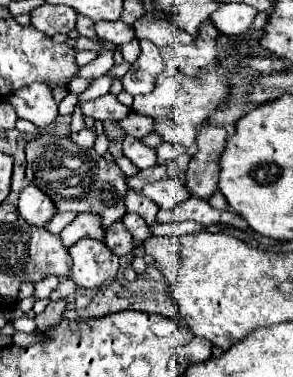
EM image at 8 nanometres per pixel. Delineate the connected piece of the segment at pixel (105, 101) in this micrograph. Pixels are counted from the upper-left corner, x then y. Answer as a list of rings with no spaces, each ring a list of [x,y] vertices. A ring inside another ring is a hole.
[[[108,92],[108,94],[104,94],[96,100],[84,102],[82,112],[84,112],[84,116],[92,116],[94,120],[114,120],[114,122],[118,122],[118,120],[126,118],[130,108],[120,104],[118,98]]]

